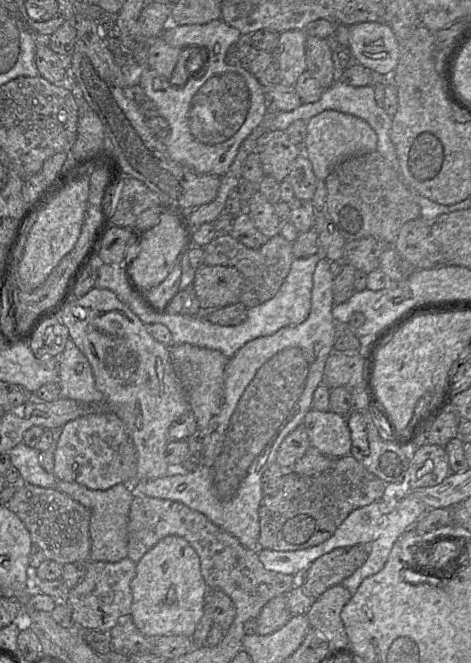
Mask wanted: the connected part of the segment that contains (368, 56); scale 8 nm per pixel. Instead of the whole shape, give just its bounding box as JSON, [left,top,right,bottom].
[347,21,401,75]

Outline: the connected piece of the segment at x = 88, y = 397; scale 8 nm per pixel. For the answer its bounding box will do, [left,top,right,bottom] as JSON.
[58,338,104,403]

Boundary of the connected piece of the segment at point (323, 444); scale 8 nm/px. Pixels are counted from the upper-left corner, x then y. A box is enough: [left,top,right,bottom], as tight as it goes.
[302,409,352,459]

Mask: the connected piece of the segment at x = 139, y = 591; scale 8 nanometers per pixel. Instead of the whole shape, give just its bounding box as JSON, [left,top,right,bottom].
[130,536,208,637]

